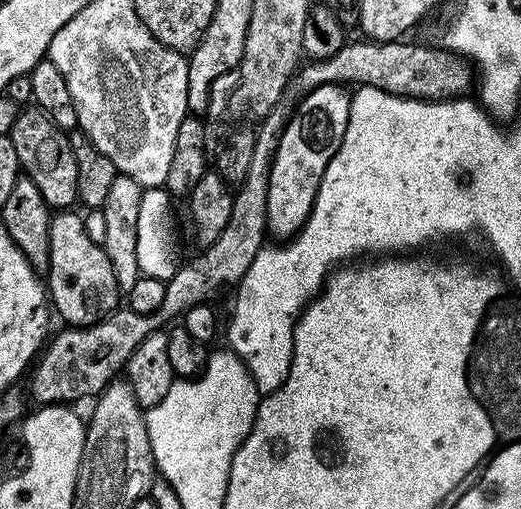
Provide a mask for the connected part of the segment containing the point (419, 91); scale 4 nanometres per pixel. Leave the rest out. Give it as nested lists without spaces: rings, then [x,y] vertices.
[[[374,39],[362,40],[355,42],[352,40],[350,43],[343,45],[331,58],[321,61],[308,60],[306,64],[296,69],[295,76],[292,77],[291,82],[285,87],[285,91],[277,103],[277,107],[273,107],[273,111],[269,111],[269,115],[265,115],[265,119],[258,122],[257,132],[255,134],[256,146],[253,148],[253,159],[250,160],[249,173],[245,176],[243,185],[238,186],[234,190],[233,211],[229,211],[229,223],[225,227],[225,231],[221,231],[219,238],[213,244],[206,246],[202,250],[203,254],[200,257],[193,258],[188,265],[187,262],[180,264],[173,276],[166,281],[165,303],[161,303],[161,307],[157,307],[157,311],[153,311],[149,315],[141,315],[132,309],[119,307],[114,312],[108,314],[103,320],[96,322],[95,325],[81,326],[79,328],[63,327],[61,328],[63,330],[56,337],[54,334],[46,342],[41,356],[34,362],[33,368],[29,373],[29,378],[31,377],[29,397],[32,402],[33,400],[36,401],[34,403],[36,406],[42,407],[44,405],[75,403],[71,401],[83,401],[86,397],[91,397],[90,399],[98,398],[99,394],[112,381],[116,380],[120,371],[126,366],[127,360],[133,355],[135,348],[149,334],[158,333],[164,327],[170,326],[172,324],[170,321],[174,317],[175,320],[182,318],[189,307],[210,302],[212,300],[211,296],[218,289],[223,289],[226,285],[231,285],[231,287],[238,286],[239,280],[243,278],[245,271],[249,271],[249,266],[253,264],[253,259],[257,259],[257,255],[263,250],[265,242],[269,237],[269,230],[267,228],[267,192],[269,191],[269,179],[267,176],[271,170],[271,160],[277,151],[277,143],[281,139],[284,127],[291,120],[291,114],[299,108],[299,105],[307,95],[317,87],[328,83],[346,86],[349,84],[347,81],[349,81],[352,84],[350,86],[353,87],[372,85],[386,93],[392,93],[398,97],[412,97],[415,100],[459,99],[468,94],[466,92],[470,87],[472,90],[472,66],[463,57],[451,51],[441,47],[436,47],[435,49],[413,43],[406,44],[406,40],[403,39],[380,42]]]

